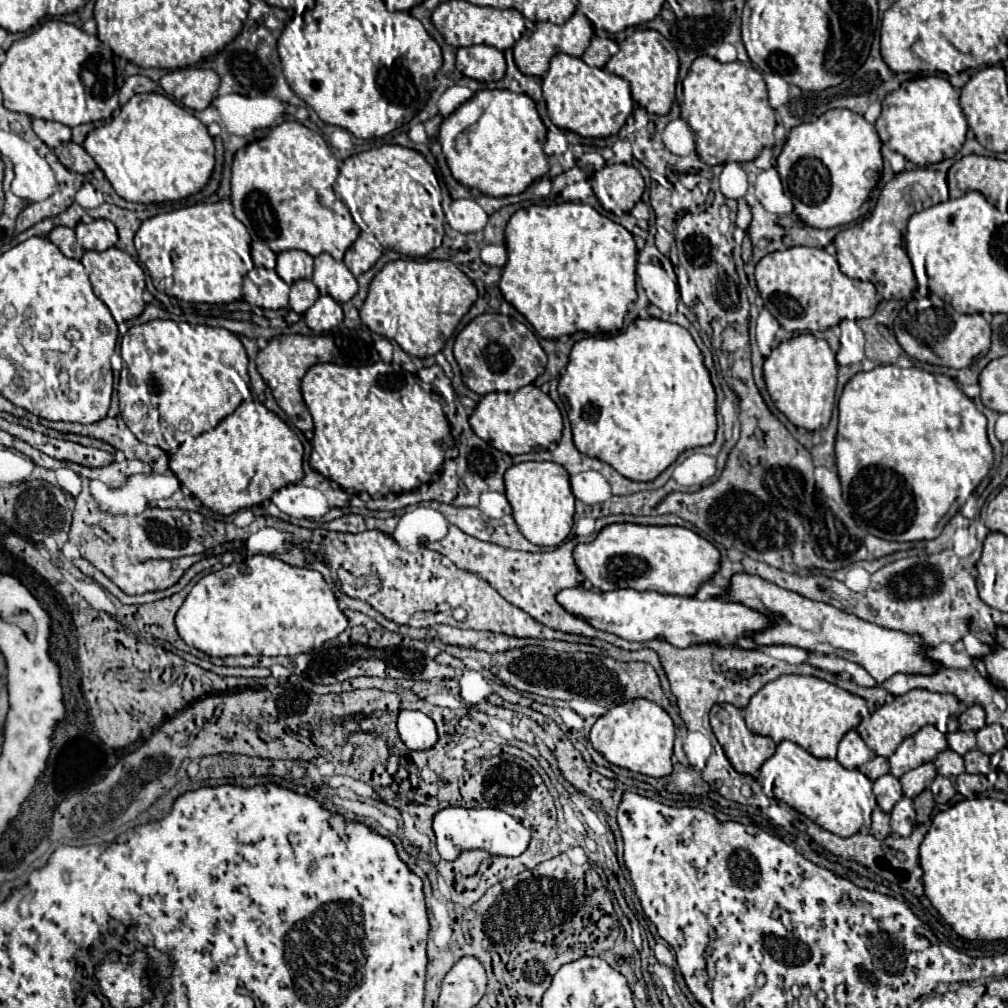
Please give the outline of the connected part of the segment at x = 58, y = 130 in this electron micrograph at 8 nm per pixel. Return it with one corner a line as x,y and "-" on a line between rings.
32,120
32,128
34,132
38,134
38,138
50,146
50,148
56,148
58,144
62,142
70,142
70,128
64,126
64,124
58,124
58,122
48,122
48,120

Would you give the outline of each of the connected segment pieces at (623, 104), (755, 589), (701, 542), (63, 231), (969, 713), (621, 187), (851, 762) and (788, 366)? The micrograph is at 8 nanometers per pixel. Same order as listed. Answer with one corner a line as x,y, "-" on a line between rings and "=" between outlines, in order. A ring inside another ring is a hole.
558,54
550,60
550,70
544,76
542,92
550,120
562,128
584,138
608,138
618,134
634,108
630,84
602,68
590,68
582,58
=
734,574
734,578
730,578
730,586
718,598
722,596
732,602
742,602
744,606
750,606
750,610
770,614
770,618
778,622
778,626
770,626
770,630
762,630
762,634
754,634
754,638
750,638
758,646
782,644
782,646
796,646
808,652
834,654
864,666
878,684
882,684
886,678
894,676
896,672
904,672
904,674
936,672
936,664
926,656
926,648
920,642
920,638
864,622
830,604
802,598
800,594
780,588
772,582
766,582
764,578
752,574
=
610,524
604,526
592,542
574,546
574,562
578,570
598,590
632,588
638,592
660,592
692,596
720,564
720,552
696,532
682,526
640,526
=
56,226
56,228
48,234
48,238
62,250
64,256
68,256
68,258
76,258
76,260
82,258
84,248
78,246
78,242
76,242
76,234
74,234
72,228
=
970,706
970,708
966,708
960,714
958,722
960,722
960,730
964,730
964,732
974,730
976,732
976,730
980,730
980,728
986,726
986,722
984,722
984,710
980,706
=
606,164
592,176
592,190
604,210
622,216
642,198
644,178
634,166
=
850,730
840,746
838,746
838,756
836,760
844,766
844,768
860,768
862,764
870,762
870,758
874,758
874,752
864,744
864,740
858,736
856,730
=
800,334
780,342
780,346
764,360
764,380
774,406
794,426
810,432
822,430
830,422
836,394
836,372
838,364
828,342
812,334

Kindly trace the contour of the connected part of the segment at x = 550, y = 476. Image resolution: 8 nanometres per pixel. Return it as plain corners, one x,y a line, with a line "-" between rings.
520,462
504,474
506,498
512,506
512,516
526,540
538,546
558,546
572,530
574,494
570,490
568,472
556,462

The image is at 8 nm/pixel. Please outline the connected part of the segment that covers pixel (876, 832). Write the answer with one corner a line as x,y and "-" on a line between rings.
876,808
872,812
872,824
870,824
870,834
878,840
884,840
890,834
890,816

